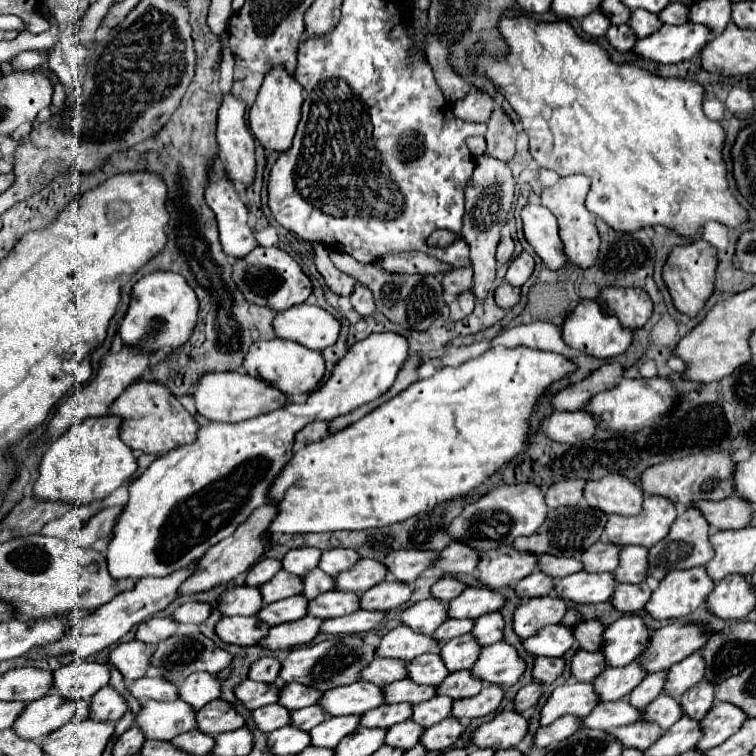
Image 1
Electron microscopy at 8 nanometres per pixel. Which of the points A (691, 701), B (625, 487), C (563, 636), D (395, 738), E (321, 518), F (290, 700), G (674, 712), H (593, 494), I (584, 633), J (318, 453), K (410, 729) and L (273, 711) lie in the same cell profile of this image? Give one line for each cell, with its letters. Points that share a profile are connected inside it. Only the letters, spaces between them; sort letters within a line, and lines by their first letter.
A
B H
C
D K
E J
F
G
I
L

